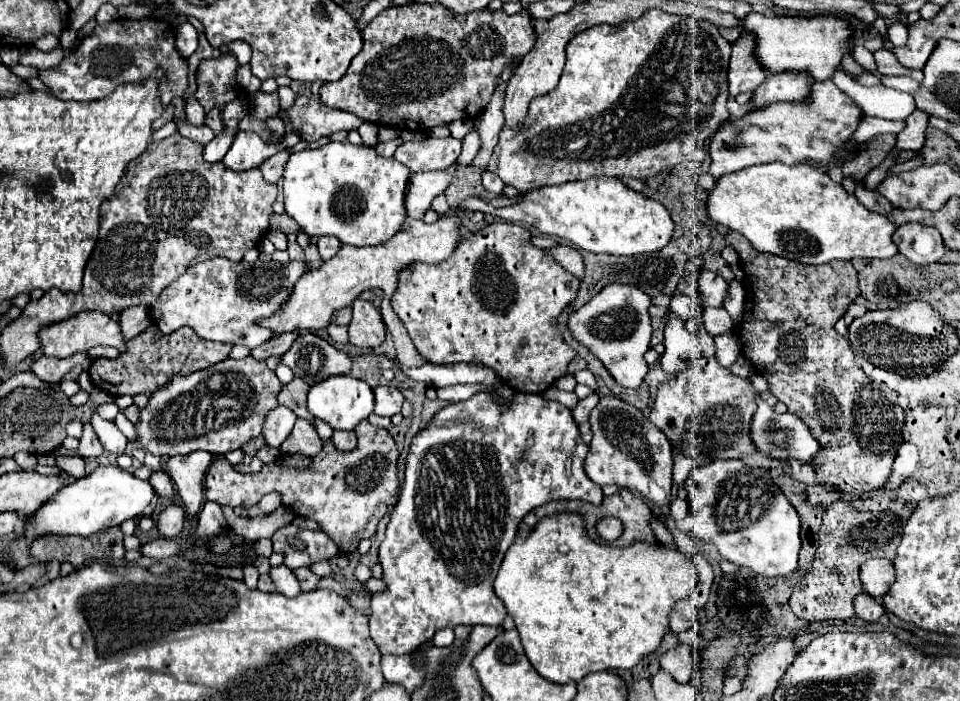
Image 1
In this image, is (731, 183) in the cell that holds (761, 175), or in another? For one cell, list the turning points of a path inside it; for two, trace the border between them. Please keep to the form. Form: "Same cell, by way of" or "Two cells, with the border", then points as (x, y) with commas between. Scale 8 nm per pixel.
Same cell, by way of (747, 181)

